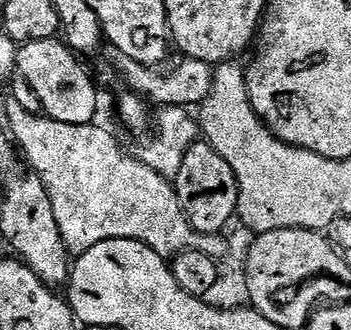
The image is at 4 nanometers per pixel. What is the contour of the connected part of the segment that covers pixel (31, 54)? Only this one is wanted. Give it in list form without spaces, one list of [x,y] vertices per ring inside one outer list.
[[[49,37],[43,41],[30,41],[18,51],[17,76],[23,77],[36,91],[42,104],[42,113],[60,123],[88,125],[98,113],[98,89],[81,65],[79,54],[65,41]]]

